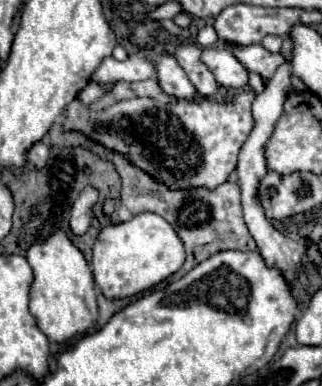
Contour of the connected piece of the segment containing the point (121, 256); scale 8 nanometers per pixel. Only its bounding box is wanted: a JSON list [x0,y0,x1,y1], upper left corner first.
[91,212,185,298]

